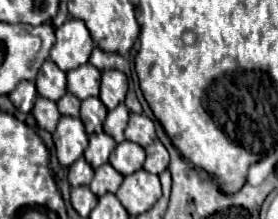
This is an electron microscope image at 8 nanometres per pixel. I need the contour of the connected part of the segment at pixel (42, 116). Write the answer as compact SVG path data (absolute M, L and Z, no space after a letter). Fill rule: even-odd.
M39 97L39 99L37 99L37 103L35 103L35 107L33 107L33 115L35 115L35 119L37 119L37 125L39 125L41 129L49 131L49 133L55 131L57 121L59 121L59 117L61 117L59 111L57 111L55 101L49 101L49 99L45 99L45 97Z

